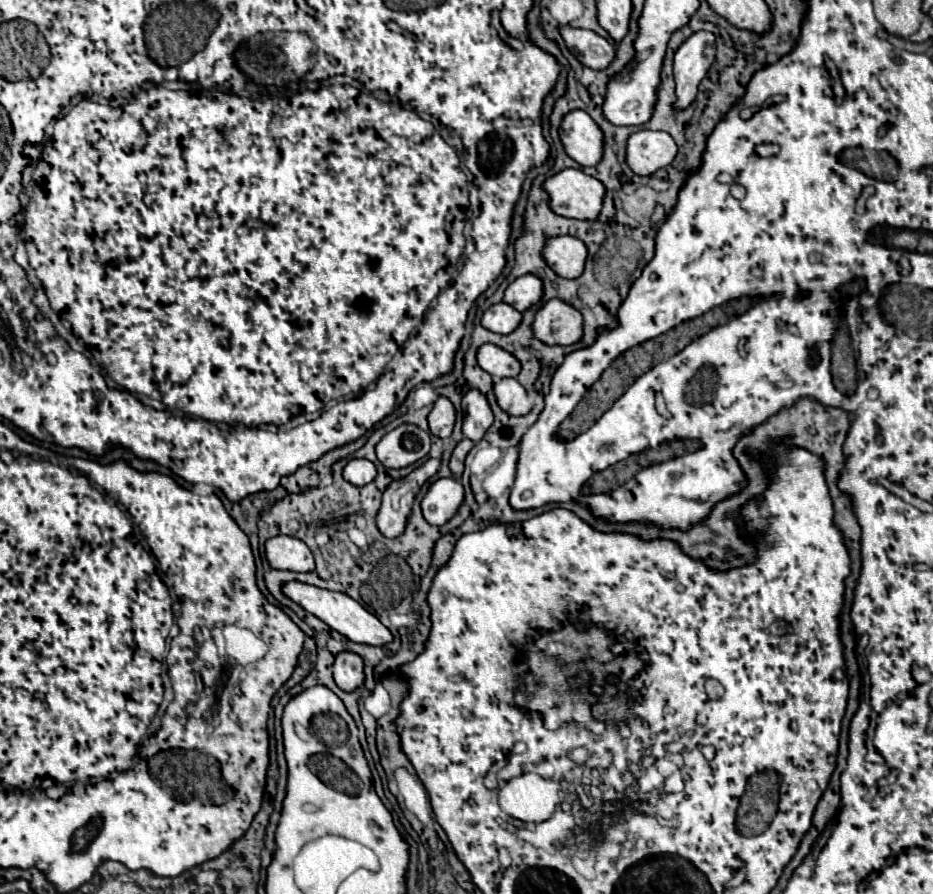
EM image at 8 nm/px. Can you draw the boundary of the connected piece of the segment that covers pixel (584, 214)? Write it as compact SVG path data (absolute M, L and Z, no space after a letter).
M564 168L562 172L546 178L544 190L554 214L578 220L594 220L604 198L602 182L578 168Z

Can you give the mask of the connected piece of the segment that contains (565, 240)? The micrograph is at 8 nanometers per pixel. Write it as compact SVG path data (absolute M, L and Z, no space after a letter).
M554 236L542 248L546 264L562 278L578 278L586 262L586 246L574 236Z

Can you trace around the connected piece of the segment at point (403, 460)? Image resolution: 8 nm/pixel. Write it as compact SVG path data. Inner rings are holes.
M400 424L392 432L384 434L376 444L376 456L386 468L406 468L424 458L430 450L428 432L414 424Z

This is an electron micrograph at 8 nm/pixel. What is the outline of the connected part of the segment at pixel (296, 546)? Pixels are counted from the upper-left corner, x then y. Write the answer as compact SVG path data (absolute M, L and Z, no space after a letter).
M274 536L266 542L266 558L276 570L310 572L314 570L314 558L310 548L294 536Z

